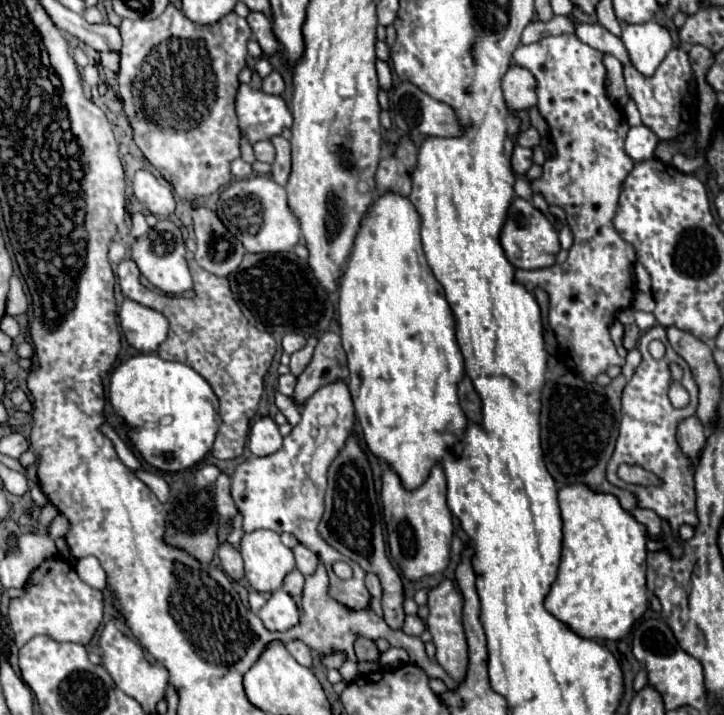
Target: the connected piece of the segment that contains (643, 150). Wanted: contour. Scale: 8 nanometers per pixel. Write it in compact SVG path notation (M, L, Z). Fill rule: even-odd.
M638 125L638 127L630 127L628 137L626 137L626 153L636 161L644 161L644 159L652 159L654 157L654 149L656 149L658 137L656 133L646 127L646 125Z

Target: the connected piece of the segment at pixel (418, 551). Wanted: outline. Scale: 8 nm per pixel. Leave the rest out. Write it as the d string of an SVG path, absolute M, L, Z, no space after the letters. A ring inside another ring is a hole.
M440 463L430 469L428 479L418 487L408 491L402 479L390 467L382 473L382 505L384 521L388 531L390 555L408 579L422 579L426 575L442 573L450 559L452 541L452 513L446 507L446 475Z

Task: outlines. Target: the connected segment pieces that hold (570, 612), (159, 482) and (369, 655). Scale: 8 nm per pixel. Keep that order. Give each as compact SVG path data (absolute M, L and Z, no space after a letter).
M584 483L564 485L558 493L562 513L562 557L558 577L546 597L546 609L572 631L588 639L622 639L646 611L646 541L648 531L628 513L612 493L592 491Z
M138 469L138 471L134 471L134 475L136 475L142 483L146 483L146 485L152 489L152 493L154 493L162 503L166 503L166 499L168 499L168 485L166 485L166 481L164 481L158 473L150 473L150 471Z
M356 639L354 649L356 649L358 661L374 661L380 655L380 651L374 645L374 641L370 641L370 639Z

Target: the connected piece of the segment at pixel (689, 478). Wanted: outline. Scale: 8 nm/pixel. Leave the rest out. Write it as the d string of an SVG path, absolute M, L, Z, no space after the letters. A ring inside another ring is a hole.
M656 325L650 331L646 331L640 341L638 341L638 349L642 353L642 363L636 369L634 377L626 383L624 393L622 393L622 421L620 421L620 435L616 441L616 451L608 463L608 481L612 485L624 487L628 491L632 491L638 501L640 507L652 509L656 511L662 519L666 519L674 531L674 535L678 535L678 527L680 525L690 525L696 527L698 525L698 513L696 513L696 491L694 491L694 473L696 473L696 463L700 461L698 457L688 457L682 453L678 441L676 441L676 427L682 419L690 417L696 413L696 405L698 405L698 387L692 379L690 367L684 363L684 359L670 347L668 337L666 337L666 329ZM652 339L660 339L666 345L666 355L664 359L656 361L652 359L652 355L648 353L648 343ZM670 363L678 363L684 371L682 375L682 387L690 393L690 405L684 409L674 409L670 399L668 399L668 389L672 385L672 375L670 375ZM620 463L632 463L632 465L640 465L648 471L652 471L654 475L660 477L660 485L628 485L622 479L618 479L616 469Z

